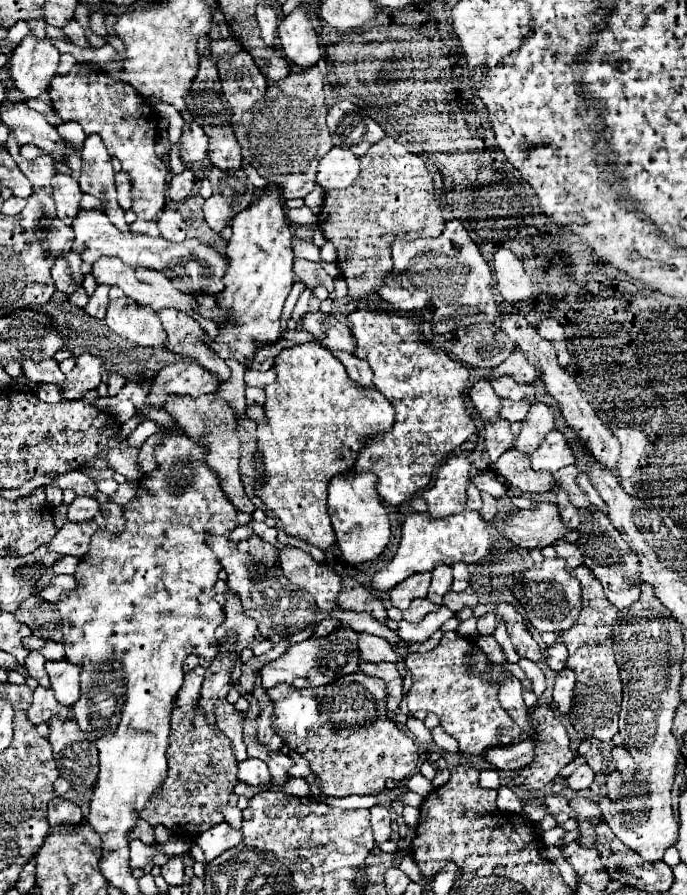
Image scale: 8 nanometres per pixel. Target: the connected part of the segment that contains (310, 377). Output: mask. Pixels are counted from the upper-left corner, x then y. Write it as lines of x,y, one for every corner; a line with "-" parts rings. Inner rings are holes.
303,343
303,345
293,345
291,349
283,349
281,355
277,355
277,359
275,359
275,373
277,373
275,383
271,383
271,385
265,387
265,397
267,397
267,401
265,401
263,409
265,409
267,423
265,423
265,425
263,425
263,423
257,425
257,439
255,439
257,449
255,449
253,461
255,461
255,465
259,465
259,477
255,479
255,493
265,501
265,505
269,507
269,511
273,511
273,513
277,515
277,519
281,521
281,525
283,525
283,529
285,529
287,535
297,537
297,539
303,539
303,541
309,541
311,545
315,545
315,547
327,551
327,549
335,543
335,533
333,533
331,519
329,519
329,513
327,513
327,485
329,485
329,479
333,479
335,475
341,475
341,473
343,473
343,475
349,473
349,471
353,469
353,463
355,463
355,459
357,459
357,455
359,455
363,443
365,443
367,439
375,437
377,433
389,431
389,427
393,425
393,417
395,417
395,415
393,415
393,407
391,407
391,403
389,403
387,399
383,399
383,395
379,395
379,391
375,391
375,389
365,389
365,387
361,387
359,383
355,383
355,381
347,375
347,369
343,367
343,363
337,361
337,359
333,357
331,351
323,349
323,347
317,345
317,343

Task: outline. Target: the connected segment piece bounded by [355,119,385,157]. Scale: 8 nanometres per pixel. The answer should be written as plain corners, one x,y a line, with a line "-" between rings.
365,119
365,137
361,139
361,143
355,147
357,151
355,151
355,155
357,157
361,157
373,143
377,143
377,141
381,141
381,137
385,137
383,135
383,129
373,121
373,119

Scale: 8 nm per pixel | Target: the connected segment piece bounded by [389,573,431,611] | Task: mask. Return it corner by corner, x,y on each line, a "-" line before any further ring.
419,573
419,575
413,575
411,579
405,579
403,583
399,583
399,587
395,587
395,591
389,591
389,599
393,607
405,611
413,599
427,597
429,583
431,583
429,573

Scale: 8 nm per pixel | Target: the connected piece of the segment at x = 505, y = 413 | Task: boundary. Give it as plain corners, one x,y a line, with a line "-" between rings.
503,399
501,403
501,419
509,419
509,421
523,421
525,415
529,411
529,405
527,403
511,403
507,405
507,401

